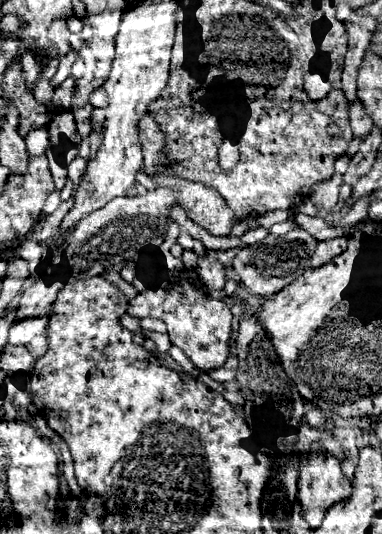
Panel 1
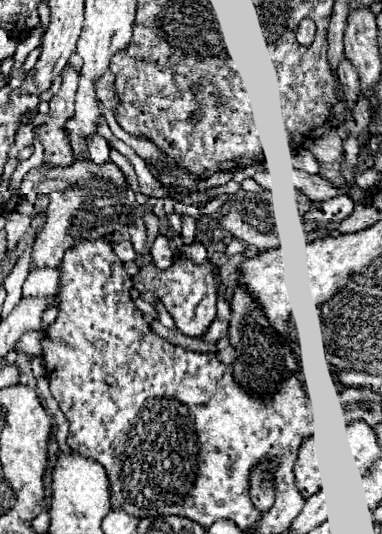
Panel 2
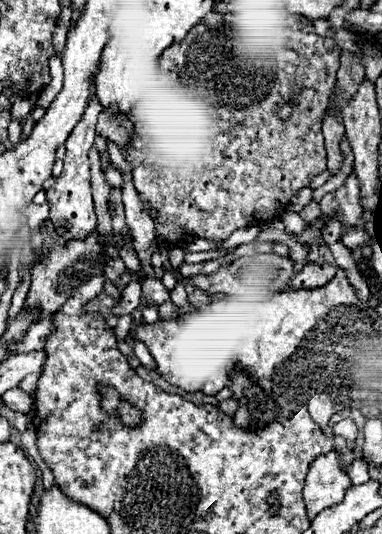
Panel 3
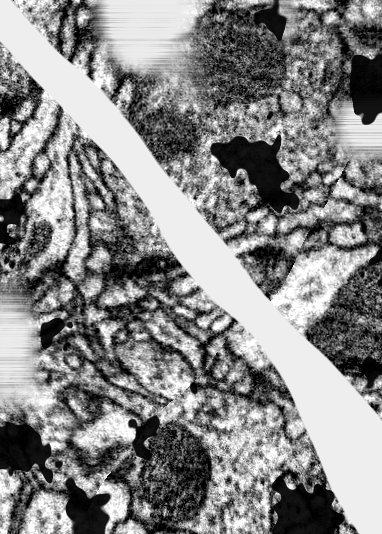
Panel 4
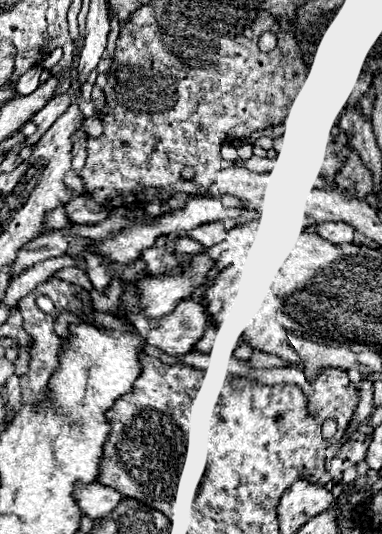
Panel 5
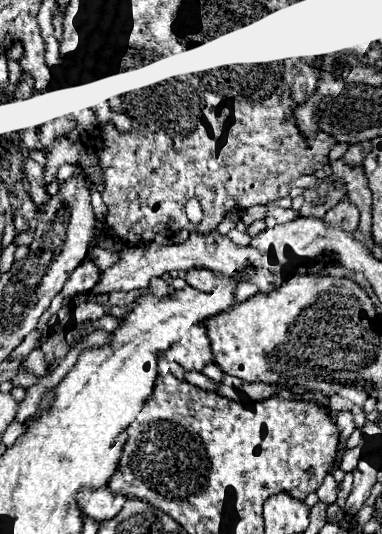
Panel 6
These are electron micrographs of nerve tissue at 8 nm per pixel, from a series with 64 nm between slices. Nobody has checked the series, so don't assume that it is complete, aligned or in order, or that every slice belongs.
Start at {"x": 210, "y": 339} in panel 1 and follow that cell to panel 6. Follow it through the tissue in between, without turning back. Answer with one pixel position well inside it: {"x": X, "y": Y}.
{"x": 192, "y": 347}

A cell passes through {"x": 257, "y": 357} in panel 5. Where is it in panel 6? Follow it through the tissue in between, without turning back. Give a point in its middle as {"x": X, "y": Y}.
{"x": 258, "y": 391}

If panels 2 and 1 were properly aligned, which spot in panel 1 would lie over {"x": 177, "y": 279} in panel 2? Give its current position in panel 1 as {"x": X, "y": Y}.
{"x": 180, "y": 313}

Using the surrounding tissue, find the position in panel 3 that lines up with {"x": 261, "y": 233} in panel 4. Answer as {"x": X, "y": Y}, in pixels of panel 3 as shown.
{"x": 247, "y": 250}

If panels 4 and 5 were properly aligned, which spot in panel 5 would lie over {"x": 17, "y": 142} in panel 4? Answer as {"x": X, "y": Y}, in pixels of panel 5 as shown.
{"x": 44, "y": 85}

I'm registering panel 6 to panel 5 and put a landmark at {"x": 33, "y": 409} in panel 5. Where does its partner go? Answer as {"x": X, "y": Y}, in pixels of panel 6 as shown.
{"x": 30, "y": 449}

